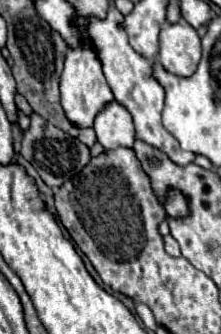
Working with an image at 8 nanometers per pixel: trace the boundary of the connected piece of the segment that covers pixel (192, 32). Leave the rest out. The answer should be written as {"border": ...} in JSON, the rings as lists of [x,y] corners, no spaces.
{"border":[[[180,19],[160,31],[160,65],[178,77],[192,77],[200,61],[200,37],[192,25]]]}

